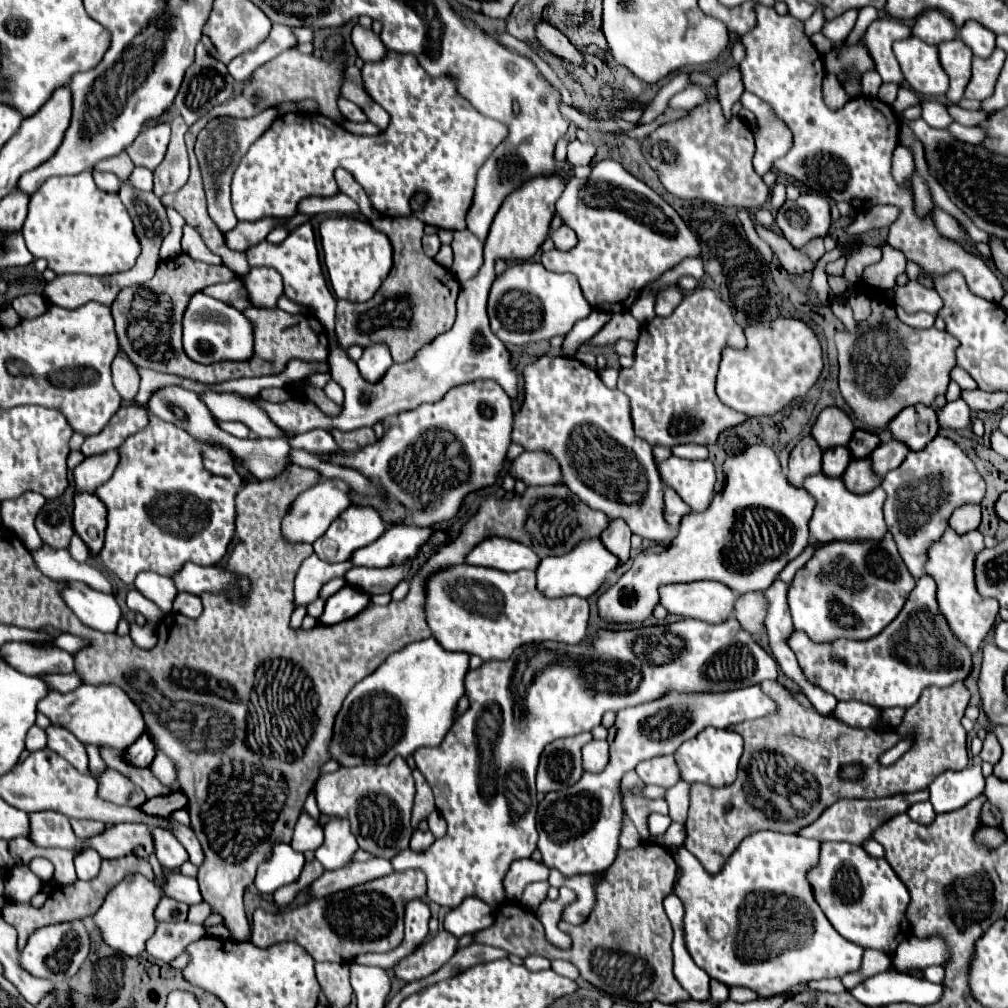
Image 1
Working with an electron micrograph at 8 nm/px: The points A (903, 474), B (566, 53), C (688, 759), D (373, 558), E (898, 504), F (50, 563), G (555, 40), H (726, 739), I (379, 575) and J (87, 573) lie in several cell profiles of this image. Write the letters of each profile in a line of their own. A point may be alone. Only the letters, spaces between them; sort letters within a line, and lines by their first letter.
A E
B G
C H
D
F J
I

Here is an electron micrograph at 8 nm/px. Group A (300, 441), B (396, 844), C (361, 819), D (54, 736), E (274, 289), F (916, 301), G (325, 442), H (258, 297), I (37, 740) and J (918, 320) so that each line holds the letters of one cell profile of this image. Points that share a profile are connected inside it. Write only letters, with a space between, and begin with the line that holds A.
A G
B C
D
E H
F
I
J

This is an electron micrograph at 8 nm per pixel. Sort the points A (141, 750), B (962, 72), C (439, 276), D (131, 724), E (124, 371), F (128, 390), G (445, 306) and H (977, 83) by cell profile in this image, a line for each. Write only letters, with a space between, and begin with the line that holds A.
A
B
C G
D
E F
H

